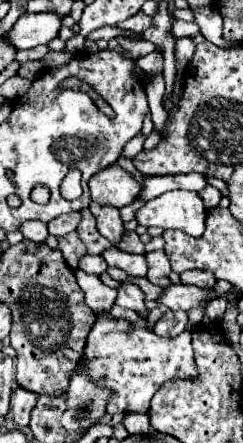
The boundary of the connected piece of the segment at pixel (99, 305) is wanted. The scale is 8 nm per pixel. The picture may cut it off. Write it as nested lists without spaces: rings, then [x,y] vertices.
[[[77,271],[77,283],[85,293],[85,303],[99,315],[89,337],[87,337],[87,345],[83,351],[83,357],[77,365],[75,371],[81,371],[85,375],[89,375],[93,379],[93,383],[97,383],[101,389],[109,389],[111,397],[107,399],[107,413],[115,415],[115,413],[147,413],[149,411],[149,401],[155,395],[155,391],[165,383],[165,381],[175,381],[175,379],[195,379],[199,375],[197,367],[195,367],[195,359],[193,359],[193,347],[191,347],[191,333],[183,331],[177,337],[159,337],[153,331],[145,329],[145,327],[137,327],[131,325],[127,319],[115,319],[109,315],[113,303],[115,303],[115,295],[117,291],[103,285],[103,281],[97,275],[89,275],[85,271]]]

